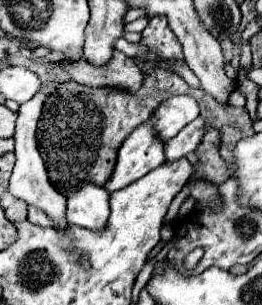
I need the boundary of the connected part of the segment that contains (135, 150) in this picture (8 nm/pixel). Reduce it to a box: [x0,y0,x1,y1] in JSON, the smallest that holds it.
[105,125,165,193]

